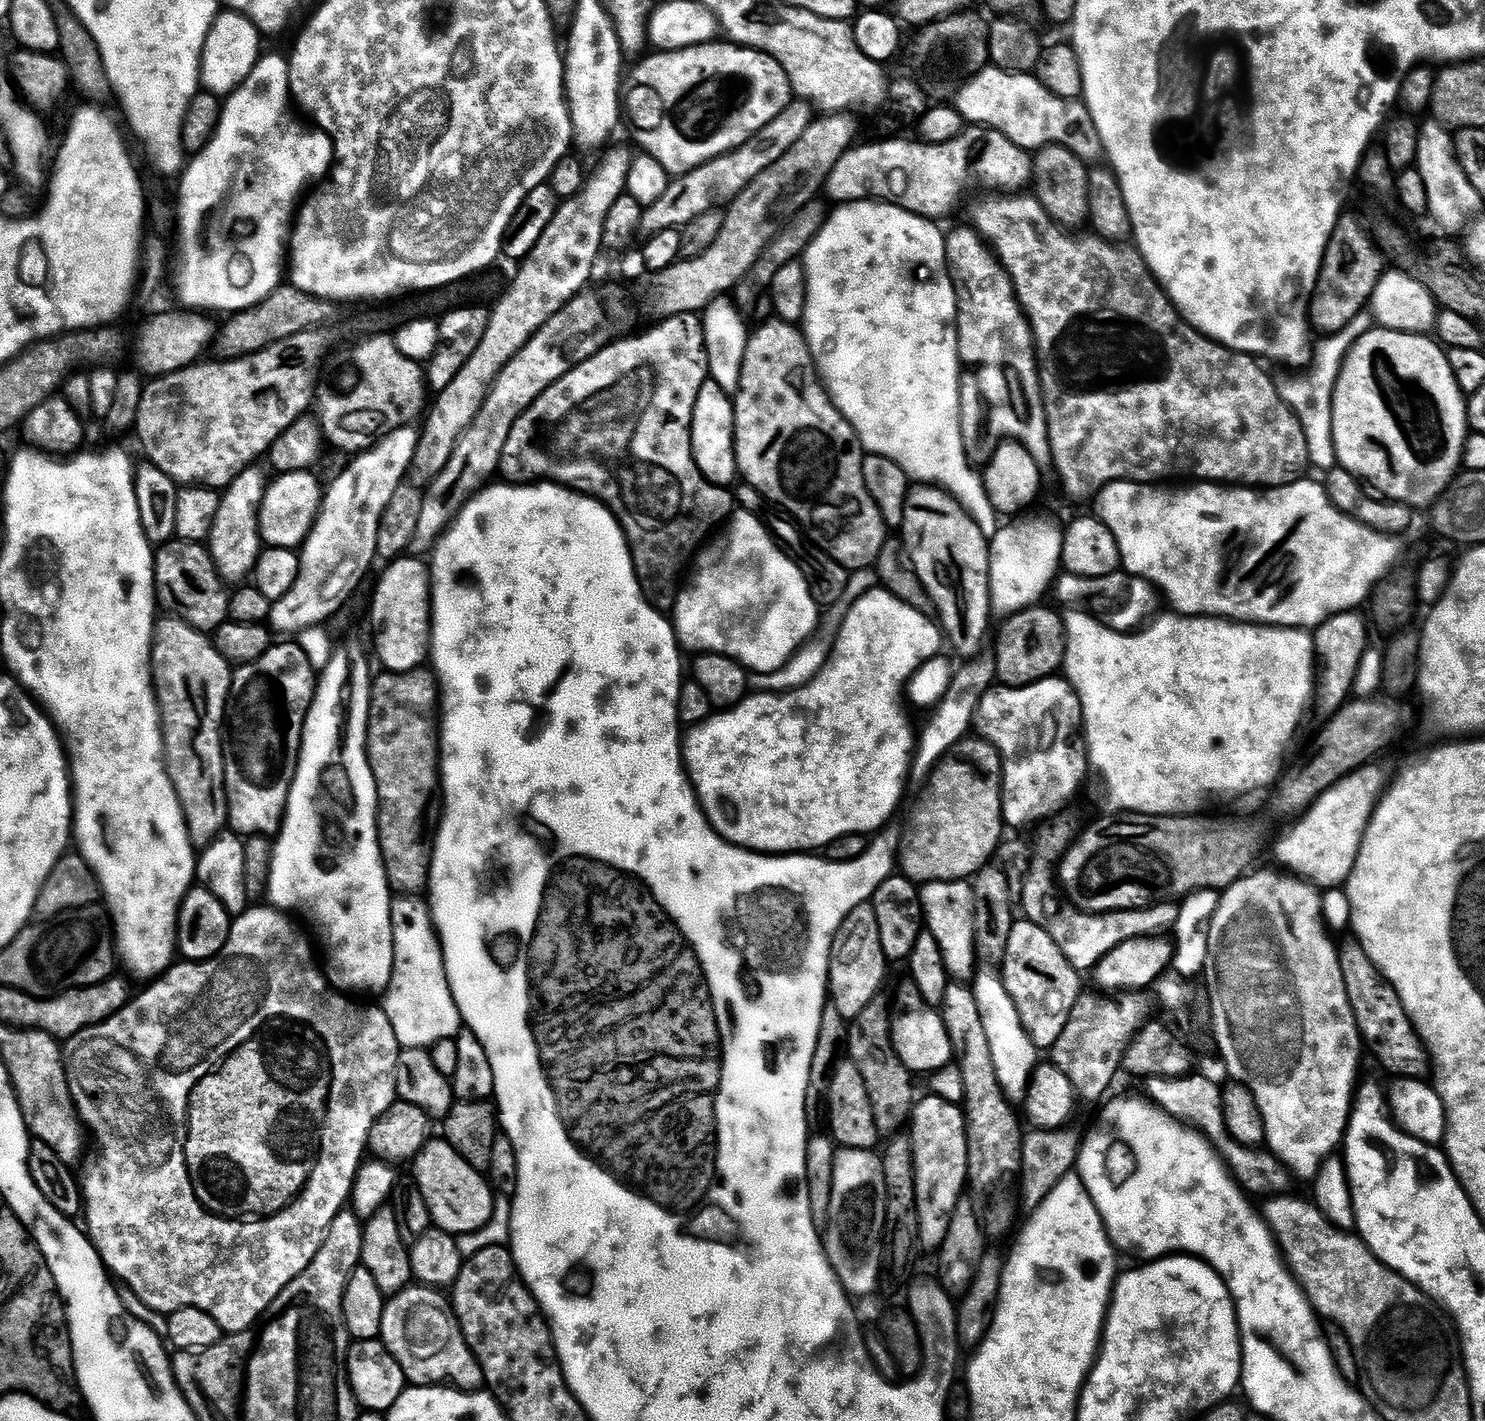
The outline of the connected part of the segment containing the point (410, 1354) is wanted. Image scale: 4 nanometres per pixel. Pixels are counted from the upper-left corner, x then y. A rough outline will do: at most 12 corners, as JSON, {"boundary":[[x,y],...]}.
{"boundary":[[424,1298],[420,1332],[382,1318],[379,1339],[412,1386],[476,1390],[484,1375],[447,1299]]}

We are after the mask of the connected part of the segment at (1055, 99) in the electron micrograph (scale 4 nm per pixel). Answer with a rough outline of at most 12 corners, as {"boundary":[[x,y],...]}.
{"boundary":[[991,66],[954,107],[1025,150],[1105,155],[1088,105]]}

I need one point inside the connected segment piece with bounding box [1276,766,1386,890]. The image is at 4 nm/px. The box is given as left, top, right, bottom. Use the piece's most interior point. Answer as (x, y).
(1322, 848)

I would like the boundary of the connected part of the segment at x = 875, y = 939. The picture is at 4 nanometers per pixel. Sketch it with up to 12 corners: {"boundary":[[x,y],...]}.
{"boundary":[[871,903],[832,939],[831,1003],[847,1018],[880,992],[890,962]]}

